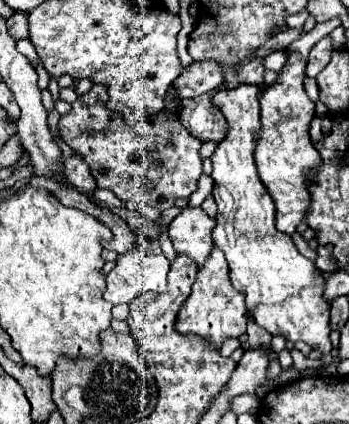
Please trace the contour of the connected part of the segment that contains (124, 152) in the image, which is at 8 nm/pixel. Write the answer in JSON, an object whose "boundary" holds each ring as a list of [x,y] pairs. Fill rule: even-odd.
{"boundary":[[[93,85],[93,89],[77,97],[71,111],[59,119],[61,139],[83,155],[97,187],[113,191],[121,201],[135,199],[159,211],[173,207],[179,197],[189,197],[197,189],[201,177],[201,141],[185,131],[177,113],[169,111],[151,117],[147,121],[147,133],[139,133],[135,127],[127,125],[119,113],[111,111],[107,101],[107,87]],[[145,155],[147,161],[139,163],[137,157]]]}

